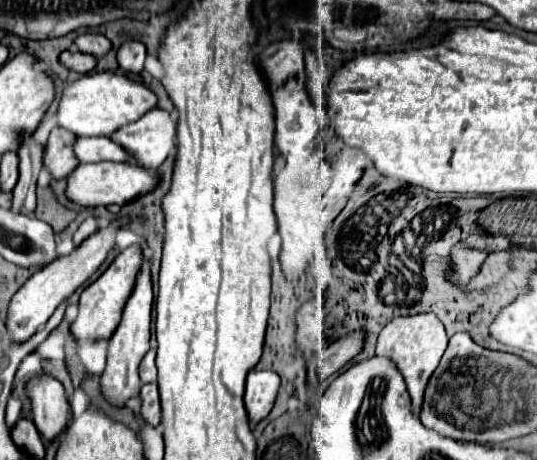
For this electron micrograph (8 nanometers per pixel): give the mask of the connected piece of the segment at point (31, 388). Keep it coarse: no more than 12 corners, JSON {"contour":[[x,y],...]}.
{"contour":[[43,370],[27,382],[43,438],[63,434],[71,410],[63,384]]}

